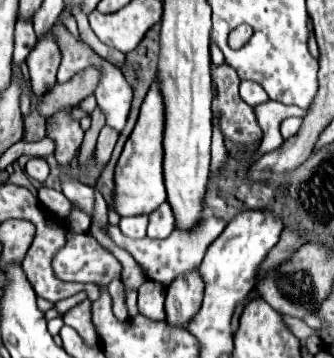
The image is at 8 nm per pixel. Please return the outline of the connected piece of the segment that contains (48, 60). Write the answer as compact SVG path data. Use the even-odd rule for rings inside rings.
M48 33L44 39L36 43L36 47L30 51L26 59L26 65L30 69L30 87L38 99L56 85L58 61L60 61L60 49L52 33Z

